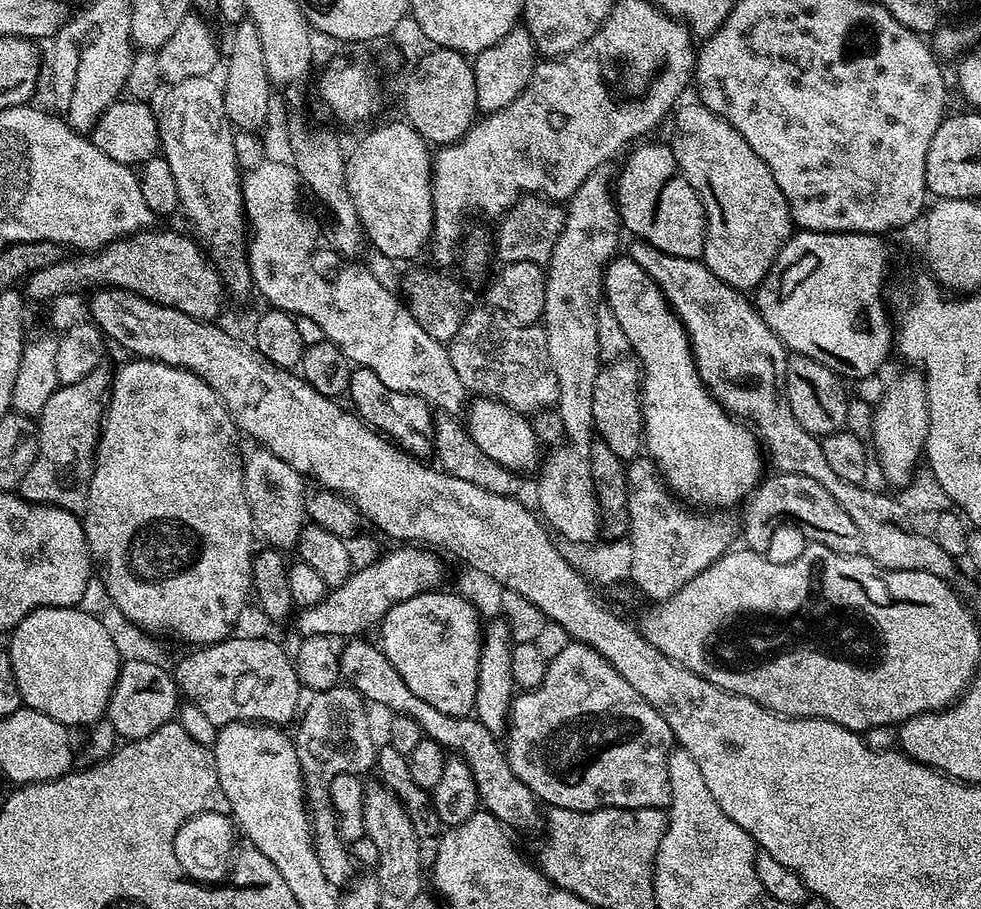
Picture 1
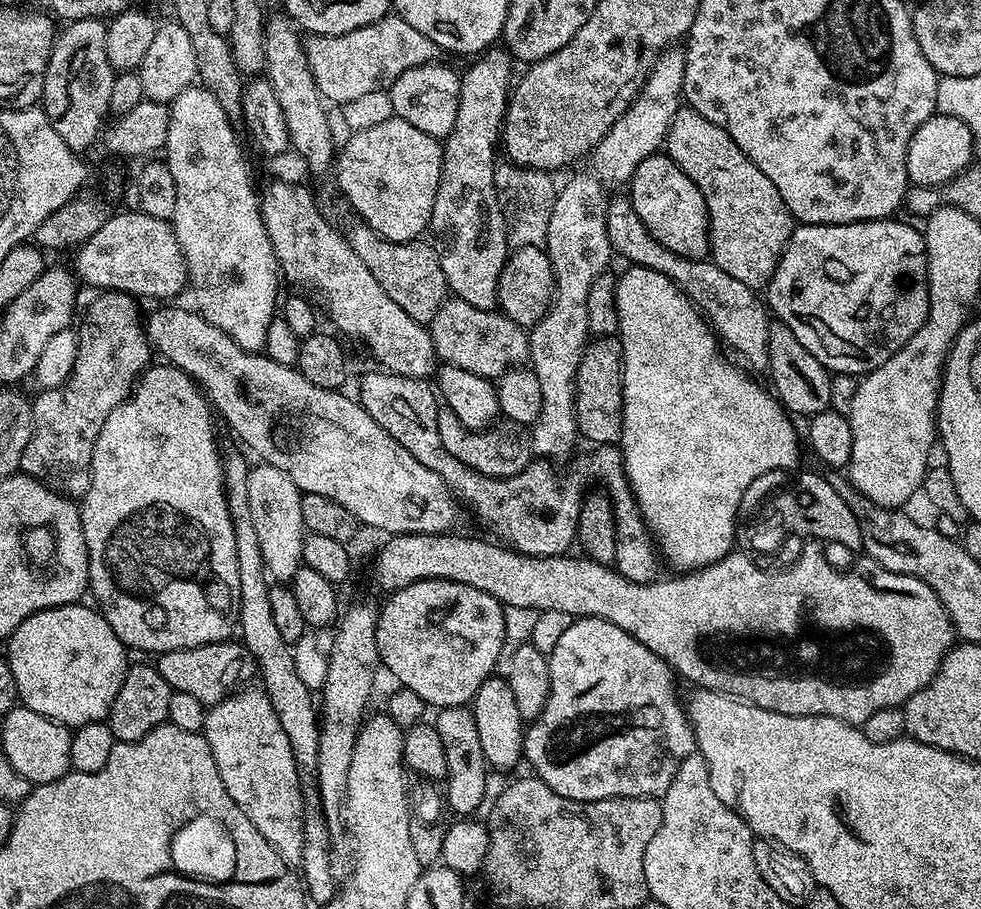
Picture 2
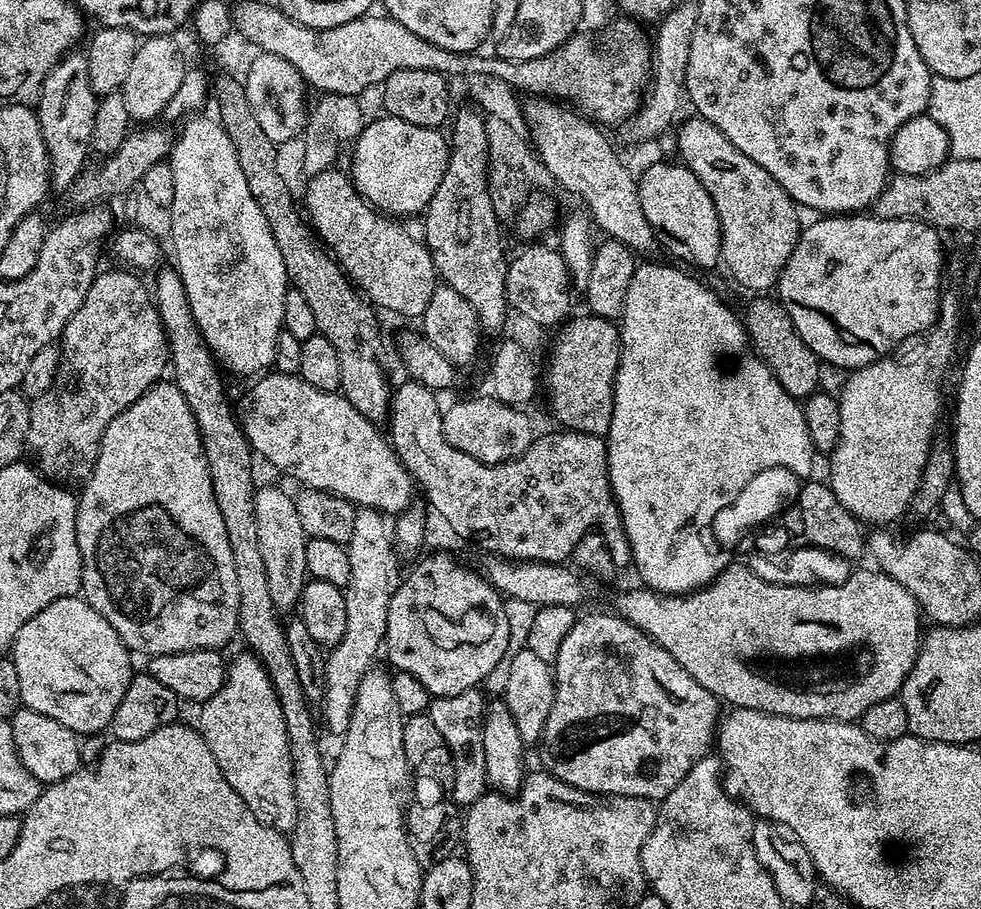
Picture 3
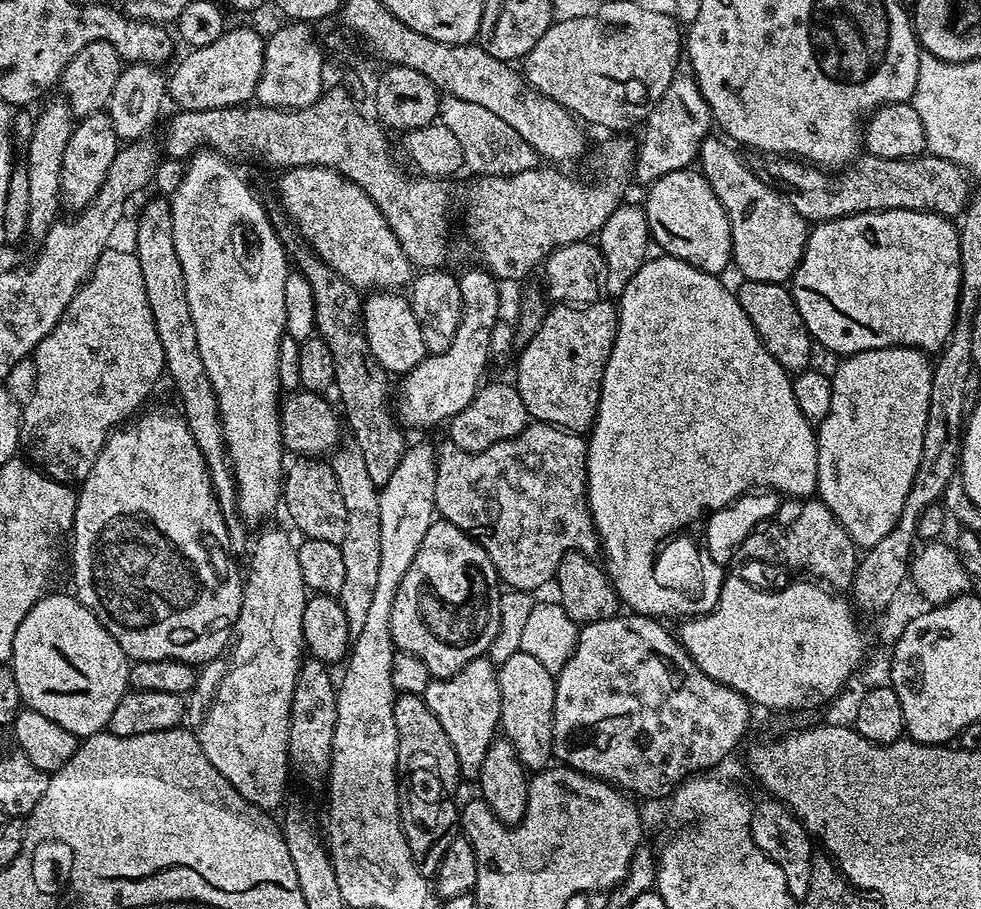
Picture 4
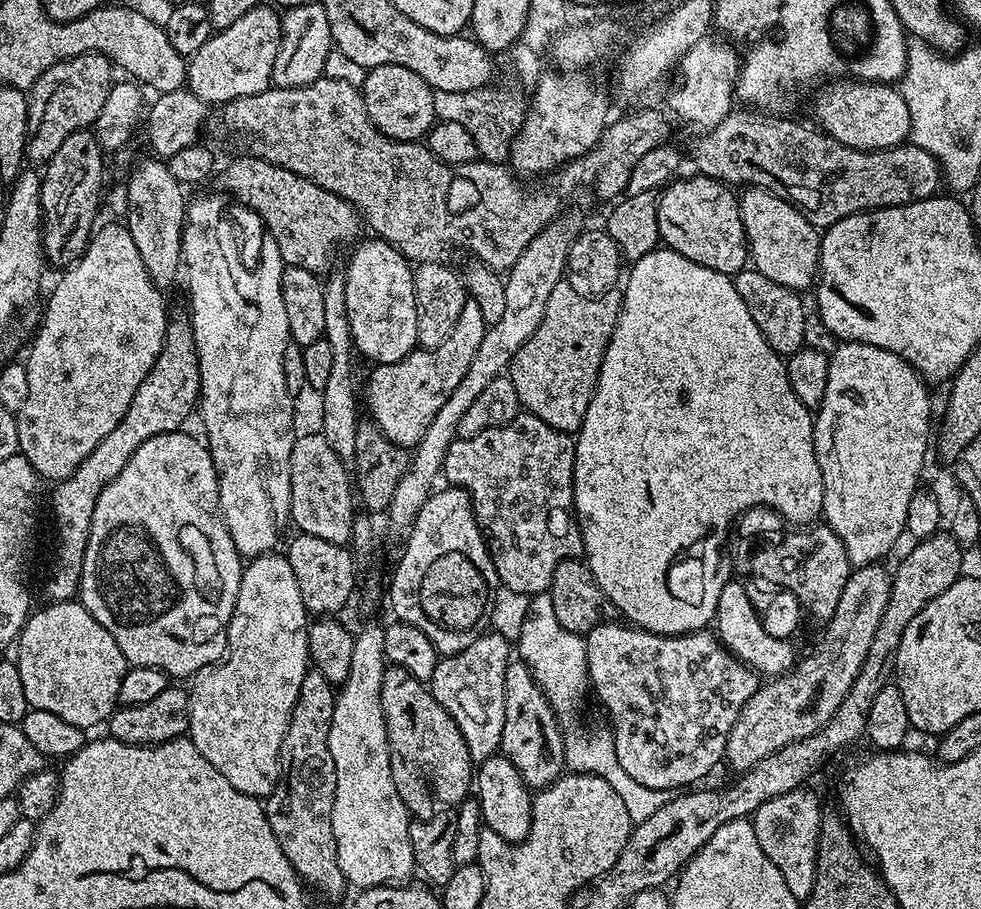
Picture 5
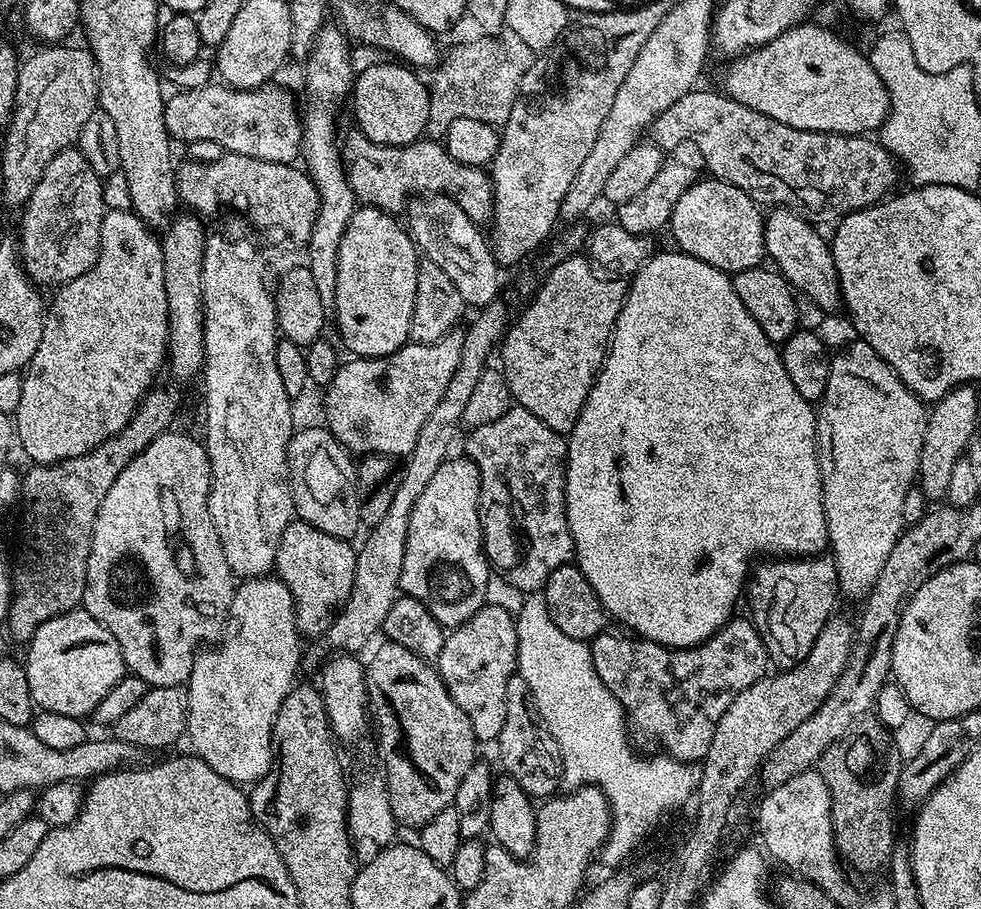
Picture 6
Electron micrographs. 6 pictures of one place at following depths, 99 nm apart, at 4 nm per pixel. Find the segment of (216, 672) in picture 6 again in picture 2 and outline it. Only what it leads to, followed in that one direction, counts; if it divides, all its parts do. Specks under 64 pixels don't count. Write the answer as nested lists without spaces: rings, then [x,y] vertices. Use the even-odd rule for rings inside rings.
[[[260,462],[248,473],[250,490],[250,515],[254,517],[254,530],[258,534],[258,546],[262,546],[264,567],[276,582],[291,582],[296,579],[302,567],[302,548],[306,529],[302,516],[304,496],[300,488],[294,486],[290,474],[274,466]],[[263,691],[239,692],[225,696],[220,703],[207,709],[208,717],[204,720],[202,735],[210,742],[214,762],[218,762],[217,772],[222,774],[222,782],[230,798],[234,798],[234,802],[246,814],[246,818],[250,818],[258,832],[280,852],[283,860],[293,866],[299,865],[304,854],[306,809],[304,789],[300,786],[300,771],[296,769],[290,738],[286,738],[286,730],[282,730],[282,722],[278,722],[278,714],[274,714],[274,706]]]

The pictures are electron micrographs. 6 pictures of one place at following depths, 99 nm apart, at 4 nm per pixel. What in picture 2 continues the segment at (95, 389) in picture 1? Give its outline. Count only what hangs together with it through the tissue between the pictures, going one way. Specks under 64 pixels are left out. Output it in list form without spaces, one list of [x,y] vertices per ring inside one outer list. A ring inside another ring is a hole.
[[[104,290],[97,296],[100,297],[89,306],[84,321],[78,327],[77,358],[70,370],[70,378],[66,378],[62,386],[43,389],[39,393],[41,396],[32,400],[32,433],[20,463],[23,475],[32,476],[69,498],[83,498],[87,494],[92,477],[94,442],[98,442],[98,434],[102,434],[106,418],[110,418],[112,411],[132,395],[136,381],[148,371],[154,357],[142,316],[140,320],[140,308],[136,305],[139,303],[127,292]]]

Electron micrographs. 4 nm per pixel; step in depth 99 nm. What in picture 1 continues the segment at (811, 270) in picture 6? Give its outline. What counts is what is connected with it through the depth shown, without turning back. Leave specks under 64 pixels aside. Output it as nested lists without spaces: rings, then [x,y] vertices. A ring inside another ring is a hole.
[[[702,103],[683,104],[675,109],[670,125],[673,138],[680,140],[680,145],[674,148],[676,164],[704,207],[706,227],[702,262],[732,288],[755,290],[764,281],[765,274],[780,252],[780,231],[790,224],[788,199],[782,194],[778,182],[774,182],[774,174],[770,174],[766,162],[762,162],[762,158],[750,150],[750,142],[746,142],[746,138],[742,138],[742,134],[738,134],[730,122],[714,114]]]

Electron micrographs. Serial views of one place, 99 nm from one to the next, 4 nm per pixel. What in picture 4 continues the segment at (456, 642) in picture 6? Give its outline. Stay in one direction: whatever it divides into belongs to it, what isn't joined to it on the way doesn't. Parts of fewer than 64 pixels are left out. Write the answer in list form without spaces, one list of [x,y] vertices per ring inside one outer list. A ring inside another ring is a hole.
[[[487,655],[479,656],[476,660],[466,662],[466,666],[458,674],[429,679],[423,694],[426,706],[430,706],[434,718],[442,722],[442,730],[446,730],[450,746],[454,746],[460,774],[465,781],[475,781],[479,777],[482,758],[486,758],[486,750],[490,750],[492,741],[498,736],[500,687],[496,669],[497,665]]]

